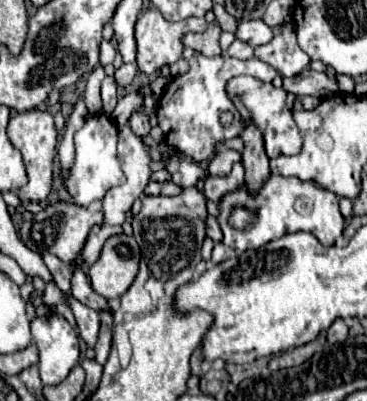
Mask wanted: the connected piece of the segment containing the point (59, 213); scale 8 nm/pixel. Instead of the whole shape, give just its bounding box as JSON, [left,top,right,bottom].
[21,201,103,263]

